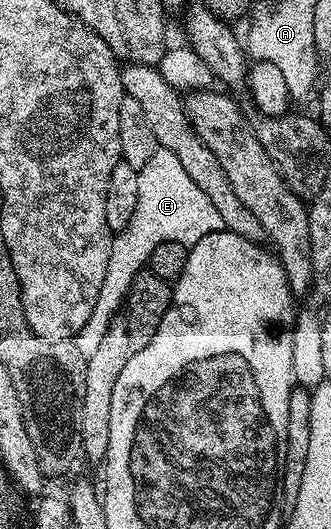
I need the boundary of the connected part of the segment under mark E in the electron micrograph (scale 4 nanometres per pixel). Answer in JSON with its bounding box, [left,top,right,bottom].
[90,148,223,323]

